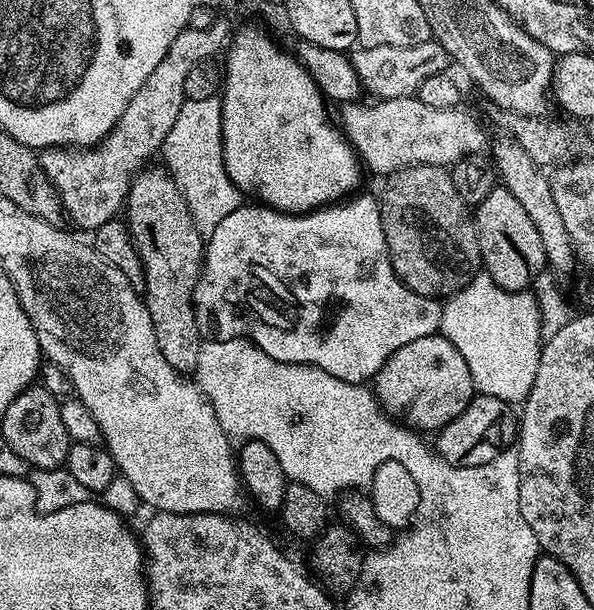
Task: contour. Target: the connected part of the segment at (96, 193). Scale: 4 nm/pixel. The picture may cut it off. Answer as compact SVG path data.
M217 17L208 29L194 29L178 33L174 45L166 49L166 57L158 61L158 69L146 77L142 89L130 97L126 113L114 125L114 129L94 147L47 147L39 152L40 164L47 179L60 194L65 216L86 231L93 231L106 221L117 218L125 206L132 181L144 170L152 154L159 152L178 118L178 109L184 104L186 77L194 65L203 59L212 59L225 50L230 39L228 23Z

